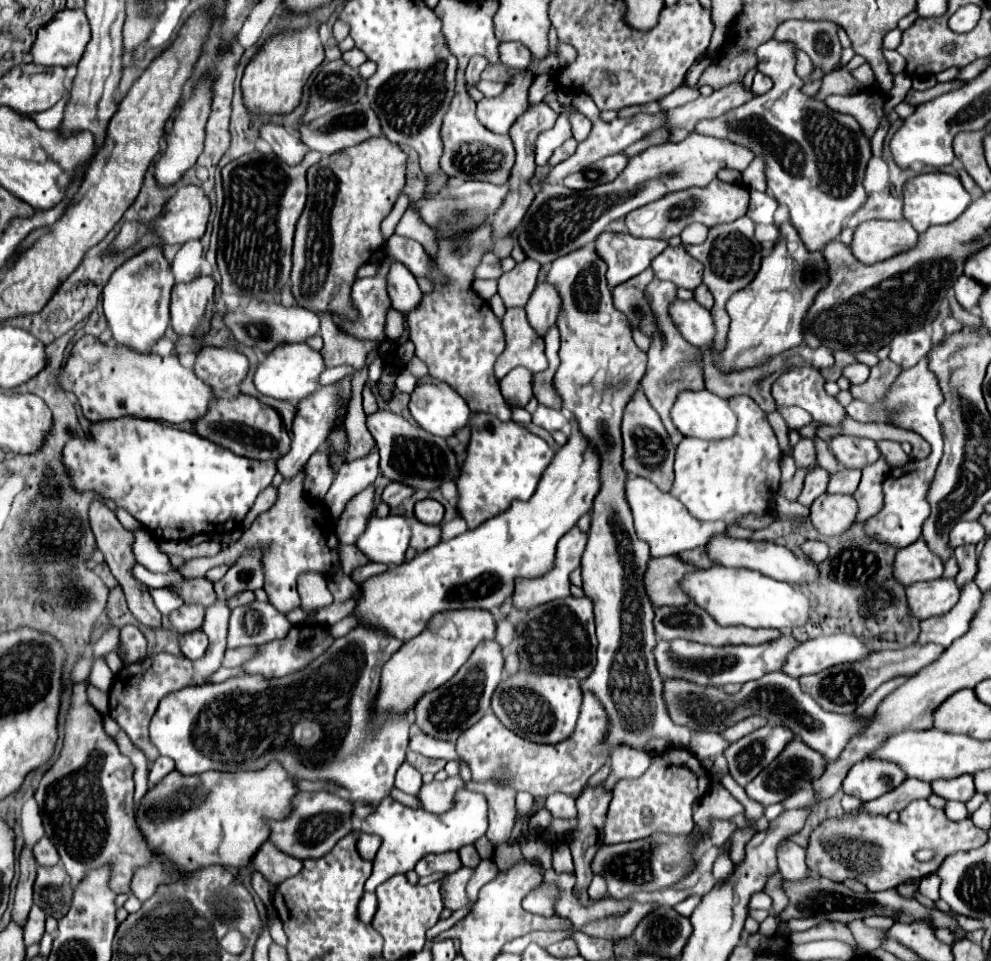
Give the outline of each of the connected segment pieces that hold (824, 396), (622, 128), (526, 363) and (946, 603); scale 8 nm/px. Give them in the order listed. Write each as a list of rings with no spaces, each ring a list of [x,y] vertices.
[[[796,366],[796,368],[790,368],[790,370],[782,372],[778,376],[778,380],[772,384],[772,396],[774,396],[776,404],[780,404],[780,406],[800,406],[808,414],[812,414],[812,420],[822,422],[826,426],[838,426],[846,418],[846,410],[842,408],[838,398],[830,396],[824,390],[824,378],[822,378],[820,370],[814,368],[814,366]]]
[[[576,94],[574,100],[572,100],[572,104],[574,104],[588,120],[592,120],[592,132],[590,132],[590,136],[588,136],[584,142],[578,144],[578,150],[576,150],[574,156],[570,156],[568,160],[556,164],[556,166],[550,170],[550,174],[538,184],[538,190],[544,188],[546,184],[560,184],[568,174],[578,172],[580,168],[584,168],[584,166],[588,166],[588,164],[604,158],[604,156],[618,154],[618,152],[622,152],[626,146],[630,146],[632,142],[640,140],[646,132],[652,132],[654,128],[658,130],[660,126],[664,126],[664,114],[654,114],[654,116],[650,116],[650,114],[638,114],[638,116],[632,116],[632,118],[626,118],[626,120],[616,118],[616,120],[612,120],[612,122],[604,122],[604,120],[600,118],[600,110],[596,108],[594,100],[592,100],[590,96],[586,96],[586,94]]]
[[[508,308],[502,320],[502,330],[506,336],[506,348],[494,366],[498,380],[502,380],[516,366],[524,366],[532,374],[548,368],[544,338],[538,336],[538,332],[528,324],[524,308]]]
[[[938,578],[932,582],[918,582],[908,586],[908,606],[920,620],[940,616],[952,610],[958,602],[960,588],[954,578]]]

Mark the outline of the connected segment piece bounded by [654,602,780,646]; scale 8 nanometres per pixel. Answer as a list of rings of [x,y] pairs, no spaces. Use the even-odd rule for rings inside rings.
[[[688,602],[684,606],[660,606],[660,608],[656,608],[654,630],[656,630],[656,638],[660,638],[660,640],[684,638],[684,640],[692,640],[692,642],[710,644],[710,646],[762,644],[762,642],[768,642],[768,640],[774,640],[776,636],[780,636],[780,632],[776,632],[776,630],[754,630],[748,626],[720,626],[712,620],[712,616],[708,616],[708,612],[704,612],[704,608],[700,608],[698,604],[692,604],[692,602]]]

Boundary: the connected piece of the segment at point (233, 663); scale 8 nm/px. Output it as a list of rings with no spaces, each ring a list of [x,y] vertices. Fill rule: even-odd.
[[[238,648],[238,650],[226,650],[226,656],[222,660],[222,666],[226,668],[236,668],[236,666],[242,666],[250,656],[254,656],[256,648]]]

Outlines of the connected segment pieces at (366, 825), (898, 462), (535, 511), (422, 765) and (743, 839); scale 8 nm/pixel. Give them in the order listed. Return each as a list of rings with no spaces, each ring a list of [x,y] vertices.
[[[470,790],[458,792],[456,806],[444,814],[430,814],[426,810],[402,808],[400,802],[388,796],[386,800],[382,800],[380,808],[374,808],[374,812],[362,820],[364,832],[382,836],[382,846],[374,858],[374,870],[372,876],[366,880],[364,890],[376,892],[376,888],[384,884],[384,880],[392,878],[394,874],[406,874],[416,866],[416,862],[422,856],[430,852],[448,852],[448,850],[458,850],[466,844],[474,844],[488,830],[486,810],[488,810],[486,798]]]
[[[880,442],[878,448],[880,448],[882,456],[886,456],[890,468],[898,468],[898,466],[902,466],[904,462],[910,460],[910,456],[902,450],[902,446],[900,446],[898,442]]]
[[[572,420],[572,434],[568,442],[556,452],[552,466],[544,470],[544,476],[540,478],[540,484],[530,500],[516,500],[506,512],[486,520],[478,528],[468,530],[448,542],[440,542],[436,544],[436,548],[416,554],[410,562],[404,562],[394,570],[386,570],[384,574],[366,580],[362,584],[362,598],[358,600],[358,606],[354,610],[360,622],[370,626],[374,624],[374,628],[386,628],[388,634],[408,642],[410,638],[424,632],[432,616],[440,612],[462,608],[500,608],[508,598],[512,598],[512,592],[516,588],[514,578],[540,578],[552,570],[558,540],[578,522],[582,514],[586,514],[592,508],[592,500],[600,488],[598,468],[600,460],[596,452],[590,448],[586,438],[578,432],[576,422]]]
[[[408,752],[406,760],[420,772],[420,774],[426,774],[426,772],[438,772],[446,766],[446,760],[434,760],[434,758],[426,758],[426,756],[420,756],[420,754],[414,754],[414,752]]]
[[[746,828],[746,830],[736,830],[736,834],[730,838],[732,840],[732,854],[730,854],[730,858],[735,865],[744,859],[745,846],[752,836],[754,834],[750,834],[750,830]]]

